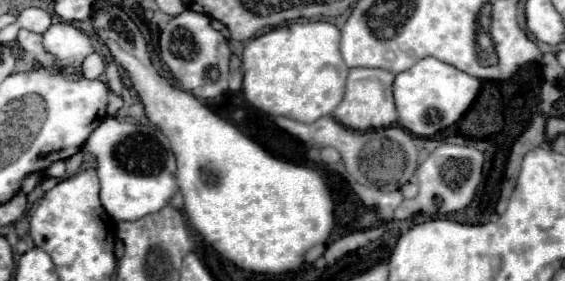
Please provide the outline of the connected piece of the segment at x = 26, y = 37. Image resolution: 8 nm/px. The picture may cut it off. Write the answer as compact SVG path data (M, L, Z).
M19 29L17 45L21 47L21 59L25 63L41 65L41 67L55 67L57 57L43 47L43 35L27 31L27 29Z

